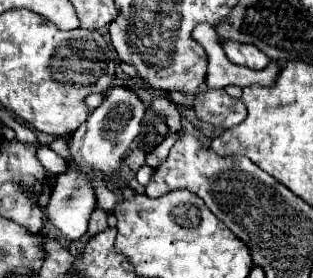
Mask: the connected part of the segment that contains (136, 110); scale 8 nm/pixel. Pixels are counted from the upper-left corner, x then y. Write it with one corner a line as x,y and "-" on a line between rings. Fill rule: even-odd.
112,88
104,102
92,110
88,120
68,138
70,160
66,162
66,172
54,176
54,186
46,206
48,222
58,228
68,240
78,240
88,230
88,222
96,208
96,190
92,186
92,174
102,172
102,182
108,184
112,176
120,170
120,164
140,134
140,124
146,106
138,96
126,88

